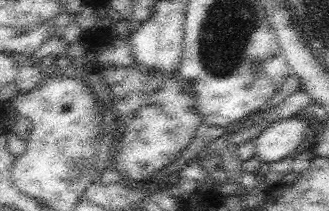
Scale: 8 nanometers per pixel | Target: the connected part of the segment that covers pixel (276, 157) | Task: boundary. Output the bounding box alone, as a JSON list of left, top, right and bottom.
[252,116,312,165]

